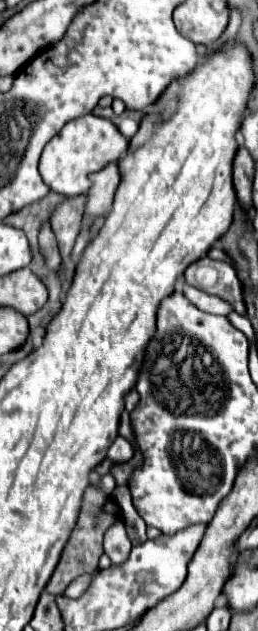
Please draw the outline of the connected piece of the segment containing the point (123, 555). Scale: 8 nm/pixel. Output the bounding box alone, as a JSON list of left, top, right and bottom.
[103,523,133,565]

